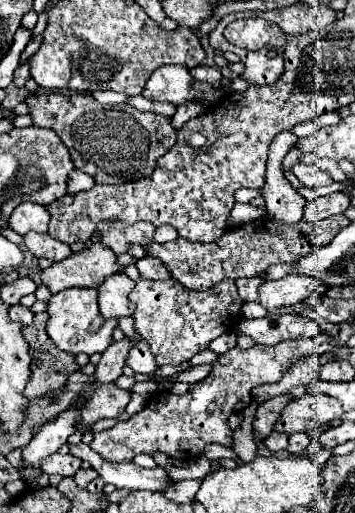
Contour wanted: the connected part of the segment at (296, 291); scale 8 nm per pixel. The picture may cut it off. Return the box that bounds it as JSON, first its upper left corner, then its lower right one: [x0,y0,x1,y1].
[258,275,328,311]

